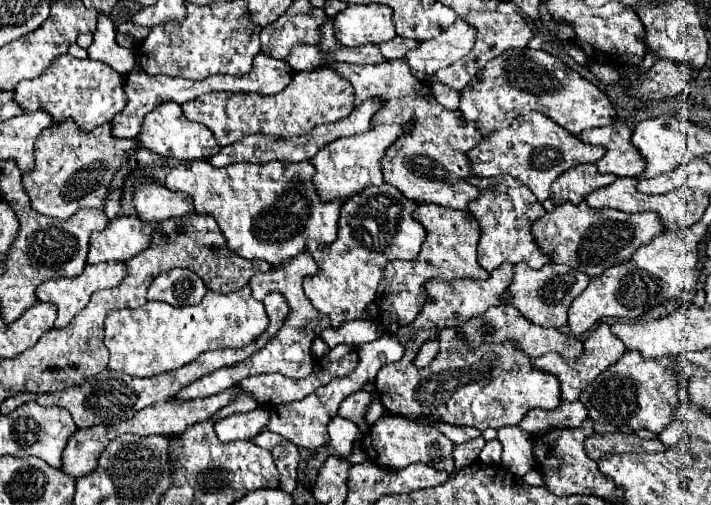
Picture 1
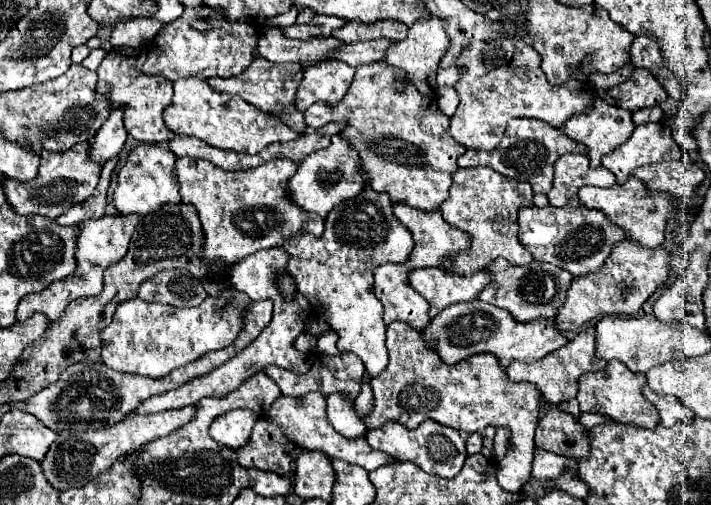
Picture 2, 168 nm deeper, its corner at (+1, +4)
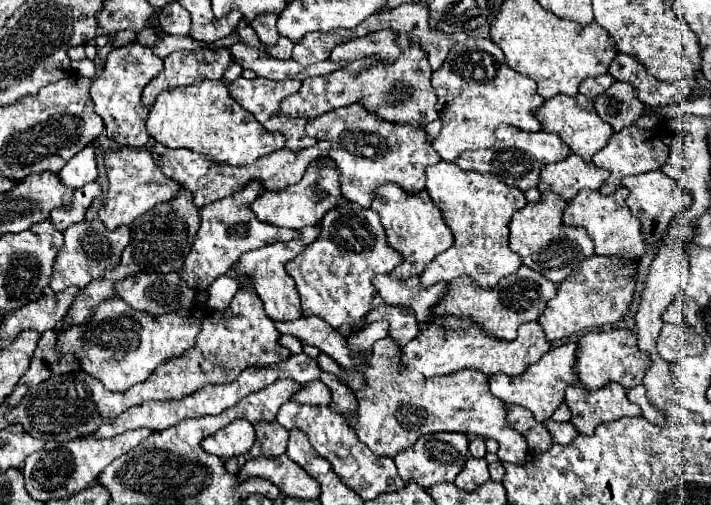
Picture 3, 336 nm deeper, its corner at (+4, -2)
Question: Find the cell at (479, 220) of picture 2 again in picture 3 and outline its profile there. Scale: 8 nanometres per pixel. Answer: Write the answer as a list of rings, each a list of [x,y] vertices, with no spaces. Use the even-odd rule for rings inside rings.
[[[437,163],[427,167],[427,193],[443,213],[445,225],[453,231],[453,245],[439,253],[421,273],[423,287],[439,281],[449,283],[461,275],[473,277],[481,287],[489,289],[509,273],[515,273],[523,263],[509,249],[509,221],[511,215],[527,205],[525,195],[517,187],[501,183],[489,173],[461,171],[455,163]]]

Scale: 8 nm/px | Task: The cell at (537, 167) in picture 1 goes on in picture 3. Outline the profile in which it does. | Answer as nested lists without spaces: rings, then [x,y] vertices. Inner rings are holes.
[[[501,125],[495,131],[495,139],[497,139],[495,145],[489,149],[479,149],[479,151],[471,151],[471,153],[461,155],[461,159],[457,159],[457,165],[463,171],[491,173],[499,181],[503,181],[511,187],[519,187],[523,193],[531,187],[539,187],[539,175],[541,175],[543,165],[553,163],[553,161],[561,161],[573,153],[569,147],[565,147],[565,143],[561,143],[559,135],[553,135],[547,131],[527,133],[527,131],[521,131],[517,127]]]

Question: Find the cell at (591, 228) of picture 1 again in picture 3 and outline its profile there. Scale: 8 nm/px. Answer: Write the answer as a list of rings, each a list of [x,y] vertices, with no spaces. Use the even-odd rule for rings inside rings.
[[[543,193],[539,203],[527,203],[525,209],[519,209],[511,217],[511,235],[509,235],[509,247],[515,251],[523,265],[531,267],[533,271],[539,271],[545,275],[545,279],[553,283],[561,283],[565,277],[571,275],[579,267],[579,263],[595,253],[593,239],[587,235],[583,227],[569,227],[561,221],[563,217],[565,201],[559,195]]]

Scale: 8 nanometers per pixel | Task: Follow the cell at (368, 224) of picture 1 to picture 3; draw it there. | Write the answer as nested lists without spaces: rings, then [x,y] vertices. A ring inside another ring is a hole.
[[[345,201],[329,213],[325,213],[321,235],[315,239],[315,243],[309,243],[303,249],[303,253],[291,259],[285,265],[285,271],[297,283],[303,315],[319,315],[331,327],[353,323],[361,325],[359,331],[351,331],[347,335],[349,351],[361,357],[363,353],[373,351],[373,343],[383,339],[389,327],[389,323],[385,321],[365,321],[367,311],[381,303],[381,297],[377,295],[377,289],[371,281],[377,275],[391,273],[401,261],[403,255],[389,245],[385,237],[385,227],[381,225],[377,211],[373,211],[371,207],[361,207],[357,203]]]

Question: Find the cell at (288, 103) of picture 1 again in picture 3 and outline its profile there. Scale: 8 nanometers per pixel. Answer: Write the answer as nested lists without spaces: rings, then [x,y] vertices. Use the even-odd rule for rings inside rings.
[[[199,81],[189,87],[175,87],[163,91],[149,111],[149,135],[165,147],[187,147],[207,155],[213,161],[229,165],[251,165],[259,157],[283,149],[285,137],[269,133],[229,95],[223,81]]]

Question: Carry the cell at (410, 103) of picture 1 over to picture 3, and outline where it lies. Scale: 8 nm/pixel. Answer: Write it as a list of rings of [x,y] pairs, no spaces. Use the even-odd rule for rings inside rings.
[[[361,103],[327,111],[307,121],[307,135],[327,139],[331,143],[329,157],[341,171],[341,193],[345,199],[369,207],[375,189],[387,183],[399,185],[403,191],[417,195],[425,191],[425,167],[435,165],[441,157],[435,153],[425,125],[391,123],[367,111]]]

